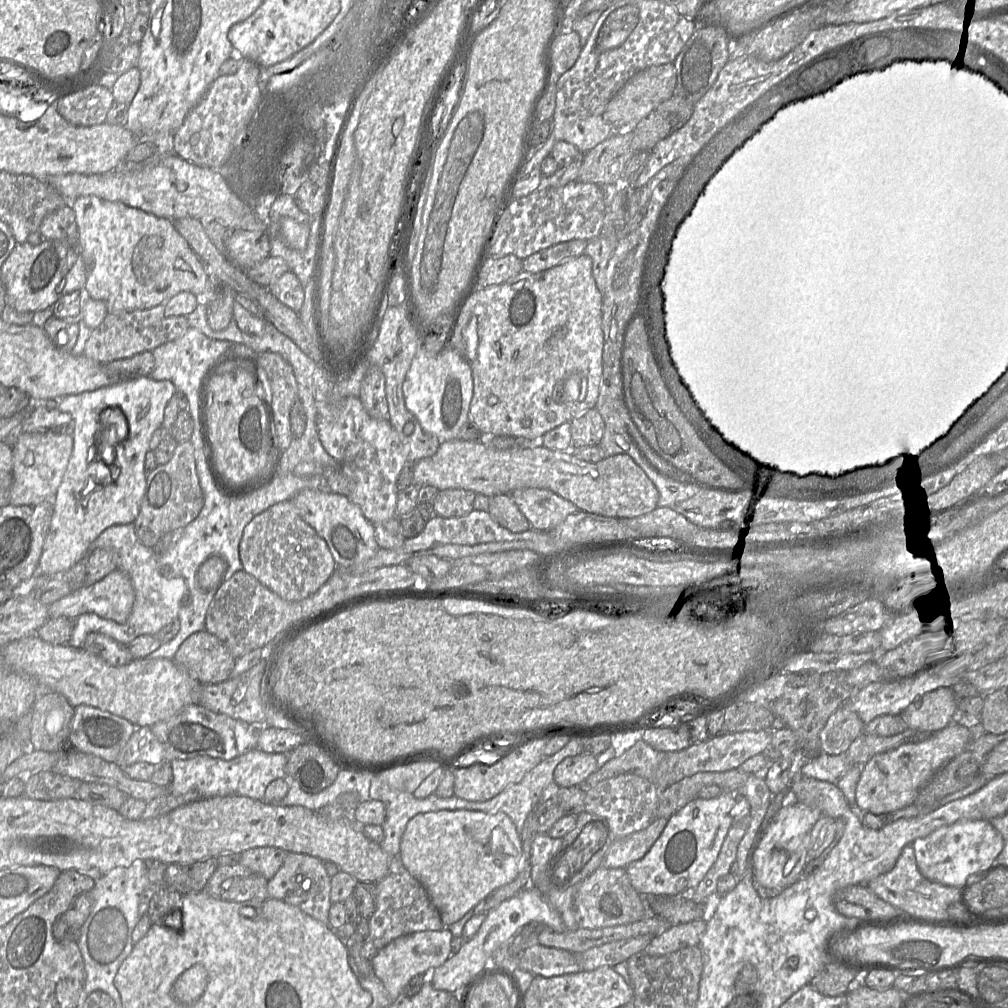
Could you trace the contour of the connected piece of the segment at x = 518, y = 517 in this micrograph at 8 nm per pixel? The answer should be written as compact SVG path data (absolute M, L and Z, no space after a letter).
M509 494L490 497L488 512L500 526L511 532L523 532L531 528L530 523Z

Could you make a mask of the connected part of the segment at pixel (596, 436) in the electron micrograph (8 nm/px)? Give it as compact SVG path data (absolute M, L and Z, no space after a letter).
M595 407L574 418L570 426L572 448L598 445L605 429L604 421Z

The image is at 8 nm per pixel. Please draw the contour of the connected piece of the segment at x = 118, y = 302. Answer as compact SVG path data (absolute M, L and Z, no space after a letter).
M94 195L80 196L70 206L75 212L78 227L78 252L86 266L83 293L87 297L105 302L108 313L152 308L164 304L183 291L193 293L206 306L214 296L216 282L207 273L188 242L176 230L172 220Z

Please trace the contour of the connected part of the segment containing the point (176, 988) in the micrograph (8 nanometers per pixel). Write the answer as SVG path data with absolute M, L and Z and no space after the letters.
M198 963L182 972L175 980L171 995L183 1005L196 1003L204 994L208 984L208 972Z

